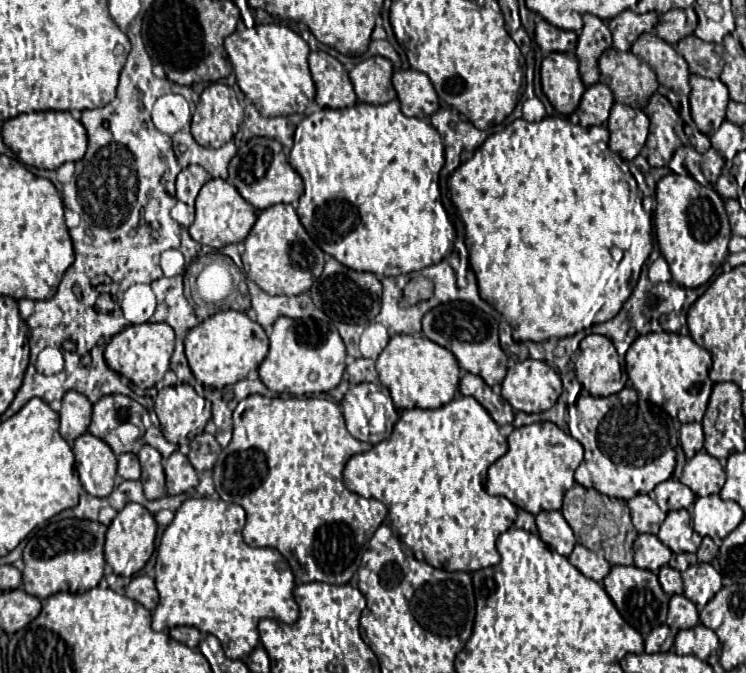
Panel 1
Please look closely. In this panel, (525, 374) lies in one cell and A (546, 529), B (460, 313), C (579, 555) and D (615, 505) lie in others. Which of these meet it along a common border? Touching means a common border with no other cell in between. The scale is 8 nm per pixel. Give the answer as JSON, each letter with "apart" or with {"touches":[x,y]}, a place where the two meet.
{"A":"apart","B":{"touches":[505,375]},"C":"apart","D":"apart"}

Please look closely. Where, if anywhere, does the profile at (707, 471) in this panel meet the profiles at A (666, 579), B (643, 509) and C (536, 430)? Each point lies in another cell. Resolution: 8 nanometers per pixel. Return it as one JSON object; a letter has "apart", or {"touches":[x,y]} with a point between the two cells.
{"A":"apart","B":"apart","C":"apart"}

